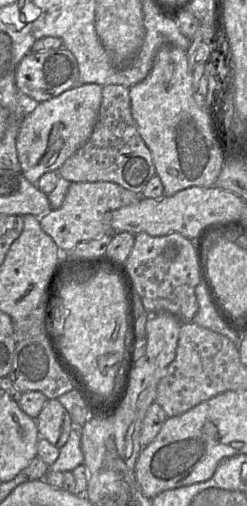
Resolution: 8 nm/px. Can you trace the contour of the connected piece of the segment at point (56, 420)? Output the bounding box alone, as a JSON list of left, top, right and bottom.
[36,399,73,449]

